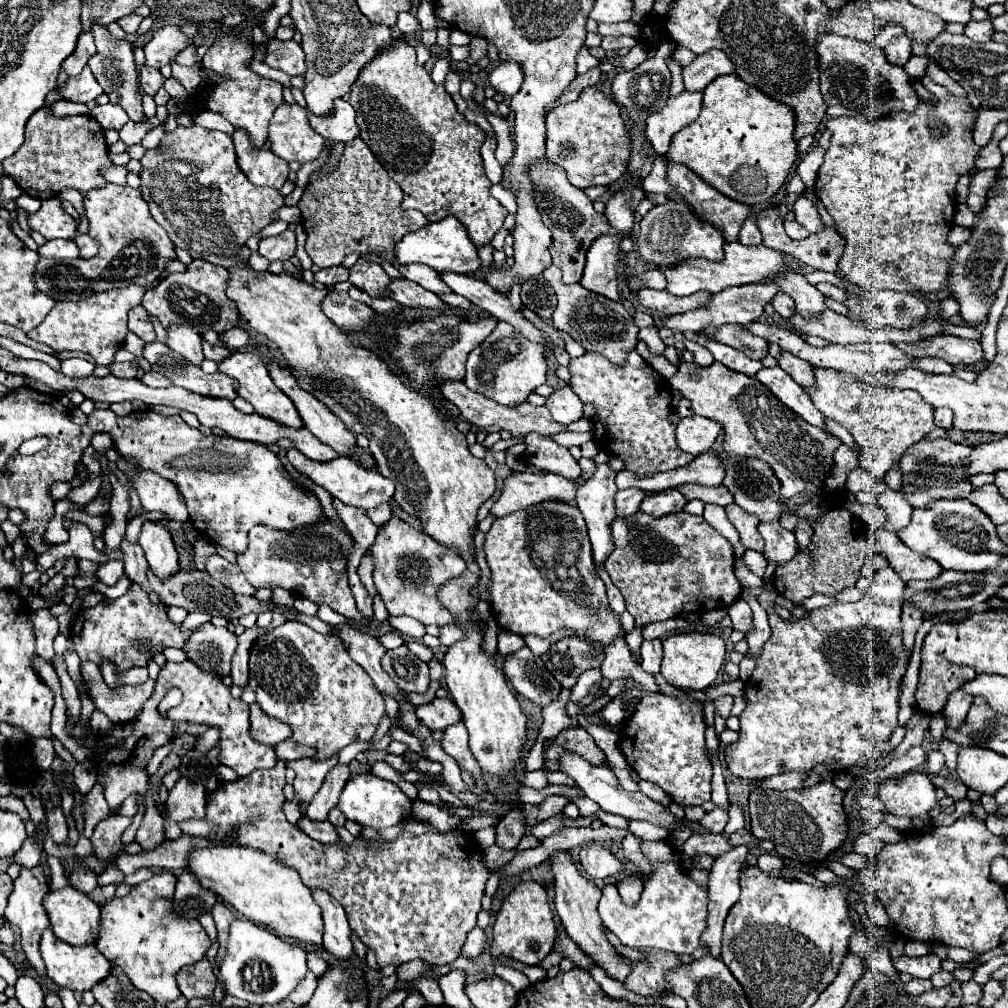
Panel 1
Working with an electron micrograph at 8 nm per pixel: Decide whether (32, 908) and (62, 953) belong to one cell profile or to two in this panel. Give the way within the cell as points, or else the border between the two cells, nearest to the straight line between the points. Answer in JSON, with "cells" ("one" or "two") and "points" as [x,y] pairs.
{"cells":"two","points":[[46,976],[44,959],[42,958],[39,945],[42,934],[49,927],[51,927]]}

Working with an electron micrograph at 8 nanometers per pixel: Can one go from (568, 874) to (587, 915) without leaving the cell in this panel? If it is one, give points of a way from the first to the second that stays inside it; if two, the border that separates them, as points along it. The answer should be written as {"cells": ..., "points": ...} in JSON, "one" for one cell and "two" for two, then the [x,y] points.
{"cells":"one","points":[[577,895]]}

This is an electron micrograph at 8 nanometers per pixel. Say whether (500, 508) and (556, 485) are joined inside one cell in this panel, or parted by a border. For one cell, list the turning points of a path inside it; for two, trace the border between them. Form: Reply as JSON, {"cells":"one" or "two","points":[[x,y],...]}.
{"cells":"one","points":[[528,497]]}

